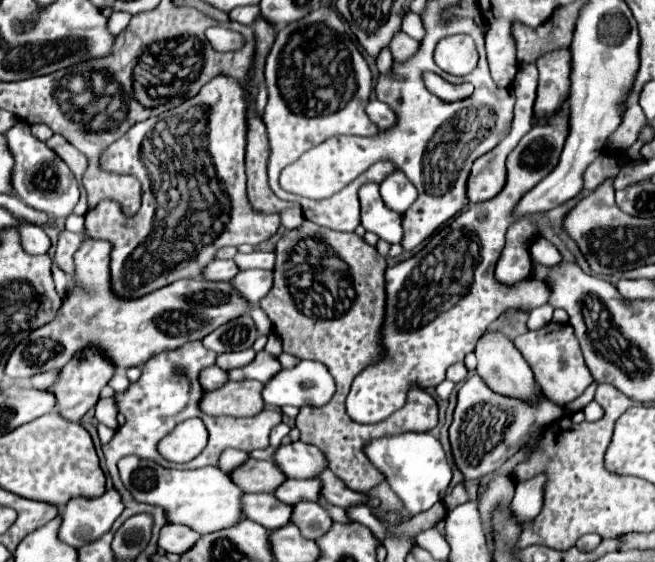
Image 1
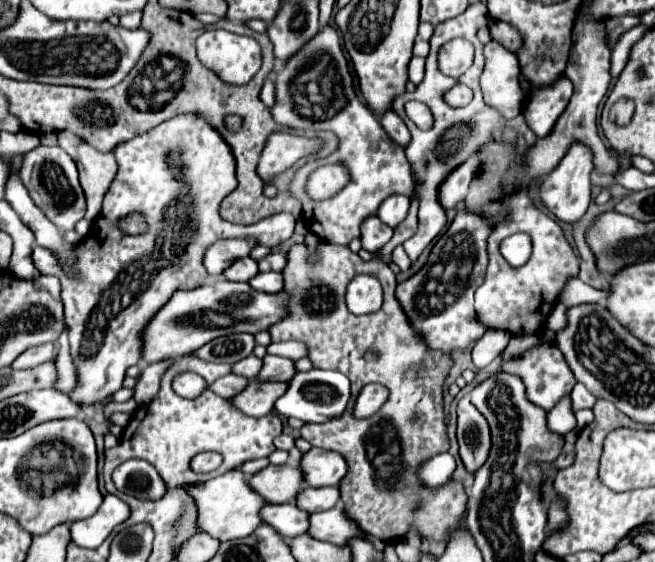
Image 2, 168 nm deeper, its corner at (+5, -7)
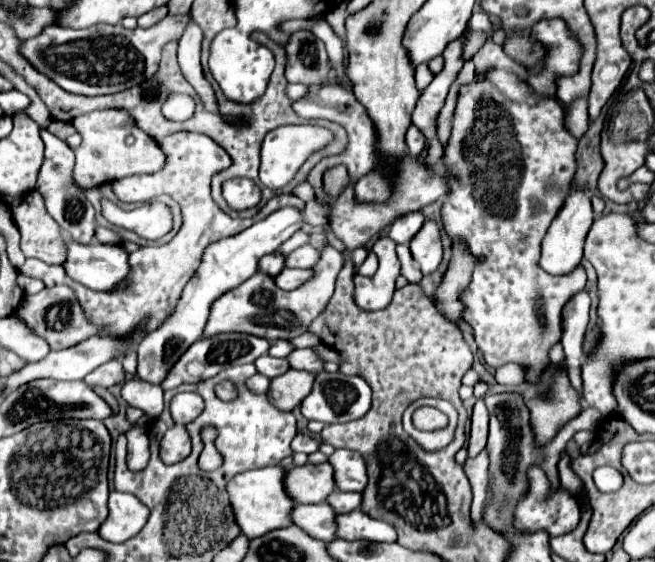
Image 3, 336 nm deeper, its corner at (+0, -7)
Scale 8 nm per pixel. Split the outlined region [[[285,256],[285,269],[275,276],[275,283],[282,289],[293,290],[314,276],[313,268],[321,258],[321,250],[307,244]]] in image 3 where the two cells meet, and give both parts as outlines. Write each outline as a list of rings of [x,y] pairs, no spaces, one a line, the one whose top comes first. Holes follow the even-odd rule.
[[[307,244],[298,247],[286,256],[285,268],[311,269],[319,262],[321,250]]]
[[[285,268],[275,276],[275,283],[282,289],[293,290],[308,282],[312,276],[314,276],[313,268]]]

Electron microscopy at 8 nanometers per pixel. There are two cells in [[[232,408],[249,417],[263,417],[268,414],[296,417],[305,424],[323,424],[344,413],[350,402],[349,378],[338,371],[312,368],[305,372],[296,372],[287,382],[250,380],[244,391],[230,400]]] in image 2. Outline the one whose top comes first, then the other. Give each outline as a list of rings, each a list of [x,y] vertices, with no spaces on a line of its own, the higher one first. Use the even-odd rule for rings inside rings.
[[[312,368],[305,372],[296,372],[293,378],[287,381],[288,390],[275,402],[274,414],[284,417],[296,417],[305,424],[323,424],[344,413],[350,402],[349,378],[338,371]]]
[[[250,380],[244,391],[235,395],[230,402],[232,408],[249,417],[263,417],[274,412],[277,399],[288,390],[287,382]]]

